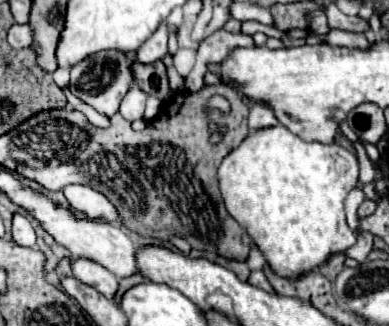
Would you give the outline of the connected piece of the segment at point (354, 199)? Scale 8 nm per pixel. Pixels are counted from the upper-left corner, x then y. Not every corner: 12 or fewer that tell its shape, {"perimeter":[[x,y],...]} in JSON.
{"perimeter":[[352,188],[346,198],[346,216],[358,230],[358,206],[366,200],[362,188]]}

